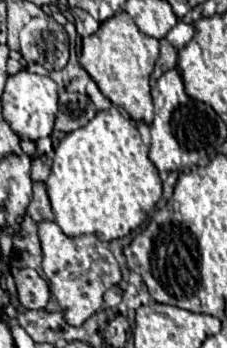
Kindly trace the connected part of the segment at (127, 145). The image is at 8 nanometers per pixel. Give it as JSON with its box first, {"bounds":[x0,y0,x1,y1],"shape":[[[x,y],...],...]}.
{"bounds":[46,106,162,242],"shape":[[[116,106],[98,112],[94,120],[90,120],[90,124],[64,136],[64,140],[56,148],[50,176],[46,180],[46,190],[56,214],[56,224],[66,236],[76,238],[94,234],[102,242],[112,242],[116,238],[128,236],[146,220],[156,202],[162,198],[162,182],[158,170],[148,160],[148,146],[142,144],[136,126]]]}

